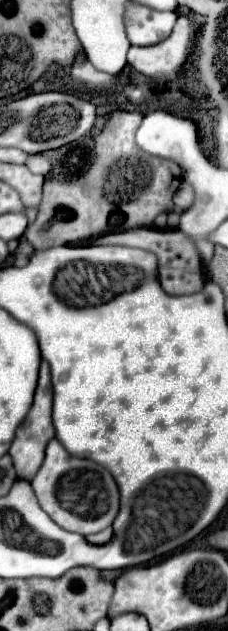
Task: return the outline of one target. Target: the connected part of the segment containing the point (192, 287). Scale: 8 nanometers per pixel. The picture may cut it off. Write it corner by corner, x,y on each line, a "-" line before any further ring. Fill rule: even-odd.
136,227
128,231
118,233
106,233
96,239
92,239
94,245
128,245
128,247
140,247
146,251
152,251
160,259
160,285
170,295
190,295
198,293
204,287
202,279
202,267
200,267
200,255
194,245
194,241
182,233
180,229
156,229
156,227

